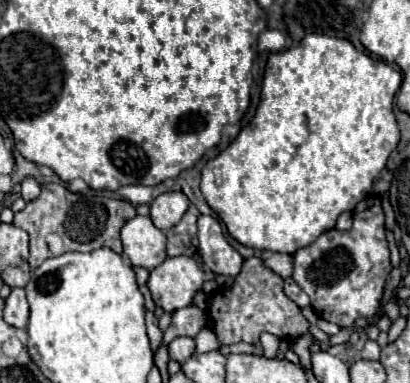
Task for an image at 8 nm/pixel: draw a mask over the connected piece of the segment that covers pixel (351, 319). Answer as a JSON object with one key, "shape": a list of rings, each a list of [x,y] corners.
{"shape":[[[369,196],[357,204],[351,230],[327,230],[311,246],[297,250],[293,258],[293,280],[307,292],[319,318],[341,328],[353,326],[359,318],[373,318],[375,322],[381,318],[383,292],[393,266],[389,260],[385,214],[379,196]]]}

